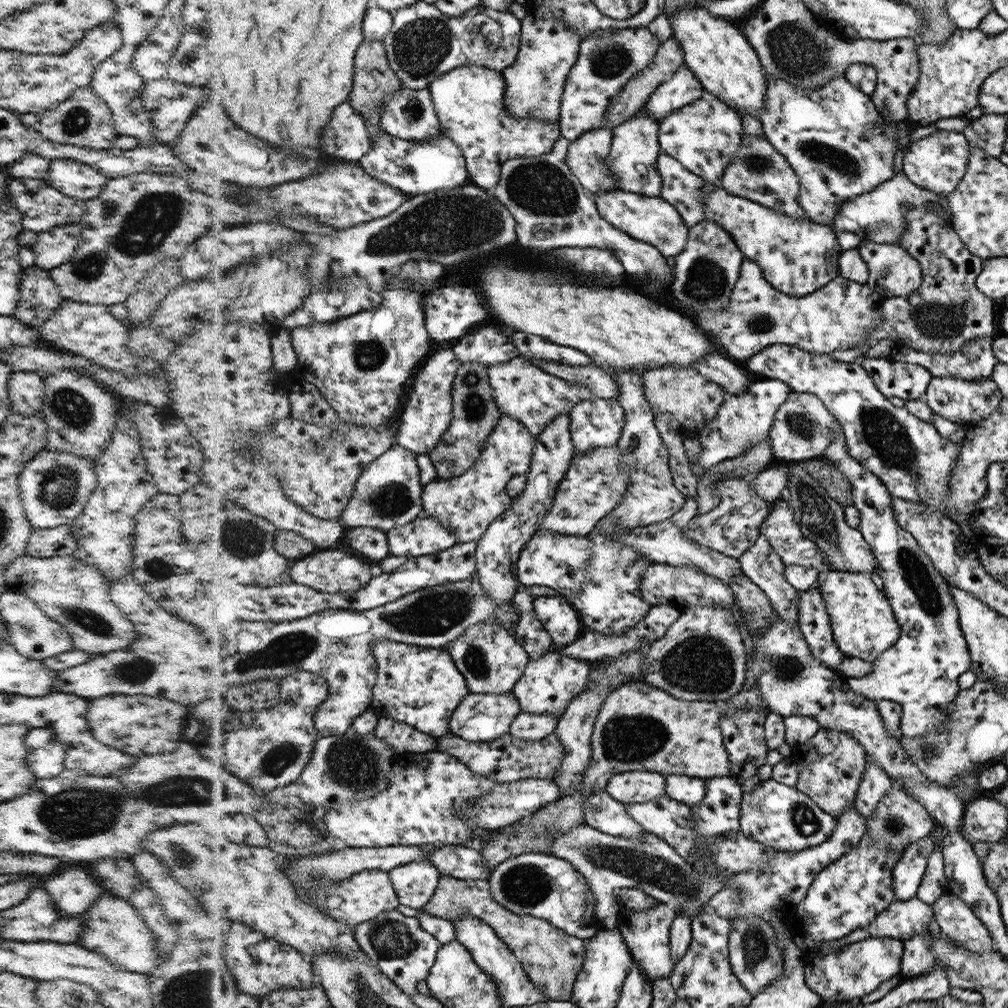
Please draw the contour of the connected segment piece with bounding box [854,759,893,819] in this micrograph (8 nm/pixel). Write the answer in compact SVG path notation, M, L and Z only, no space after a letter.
M868 759L864 780L860 784L858 798L855 801L855 810L865 819L871 818L876 806L892 786L893 783L888 779L886 772Z

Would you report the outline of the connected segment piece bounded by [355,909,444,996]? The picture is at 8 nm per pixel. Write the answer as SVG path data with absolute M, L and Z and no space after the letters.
M400 910L384 912L378 918L374 918L356 928L356 936L361 948L371 956L379 967L393 981L399 984L409 995L419 994L418 984L428 981L432 968L438 960L440 950L444 944L439 937L423 928L418 916L410 918L404 916Z

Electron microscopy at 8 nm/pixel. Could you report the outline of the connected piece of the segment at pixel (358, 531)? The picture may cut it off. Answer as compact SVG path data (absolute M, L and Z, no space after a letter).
M358 527L350 528L347 533L353 548L364 554L365 558L373 563L380 563L390 556L390 537L383 529Z

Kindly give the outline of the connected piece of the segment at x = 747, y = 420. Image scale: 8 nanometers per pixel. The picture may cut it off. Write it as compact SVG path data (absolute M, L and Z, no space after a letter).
M765 379L750 380L742 395L726 394L719 414L702 427L699 442L701 443L698 461L694 463L694 475L702 474L706 468L712 468L728 459L743 455L750 448L759 444L769 435L770 428L775 422L776 412L790 398L791 387L782 380Z

